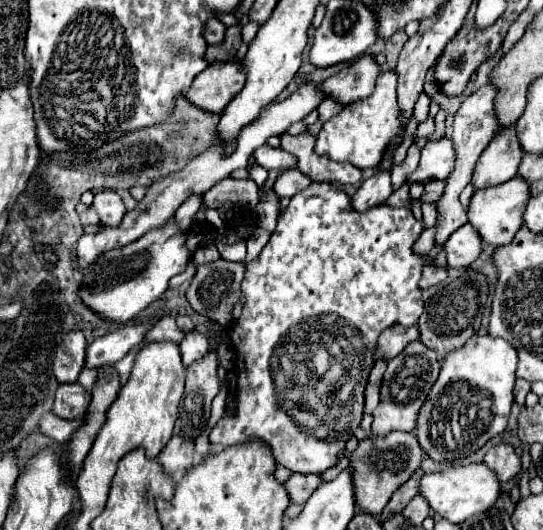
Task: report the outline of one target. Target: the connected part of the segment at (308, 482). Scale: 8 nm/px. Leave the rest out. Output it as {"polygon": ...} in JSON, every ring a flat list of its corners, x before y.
{"polygon":[[293,474,285,482,285,488,287,488,293,504,305,504,309,500,309,496,321,486,321,482,323,480,319,474]]}

